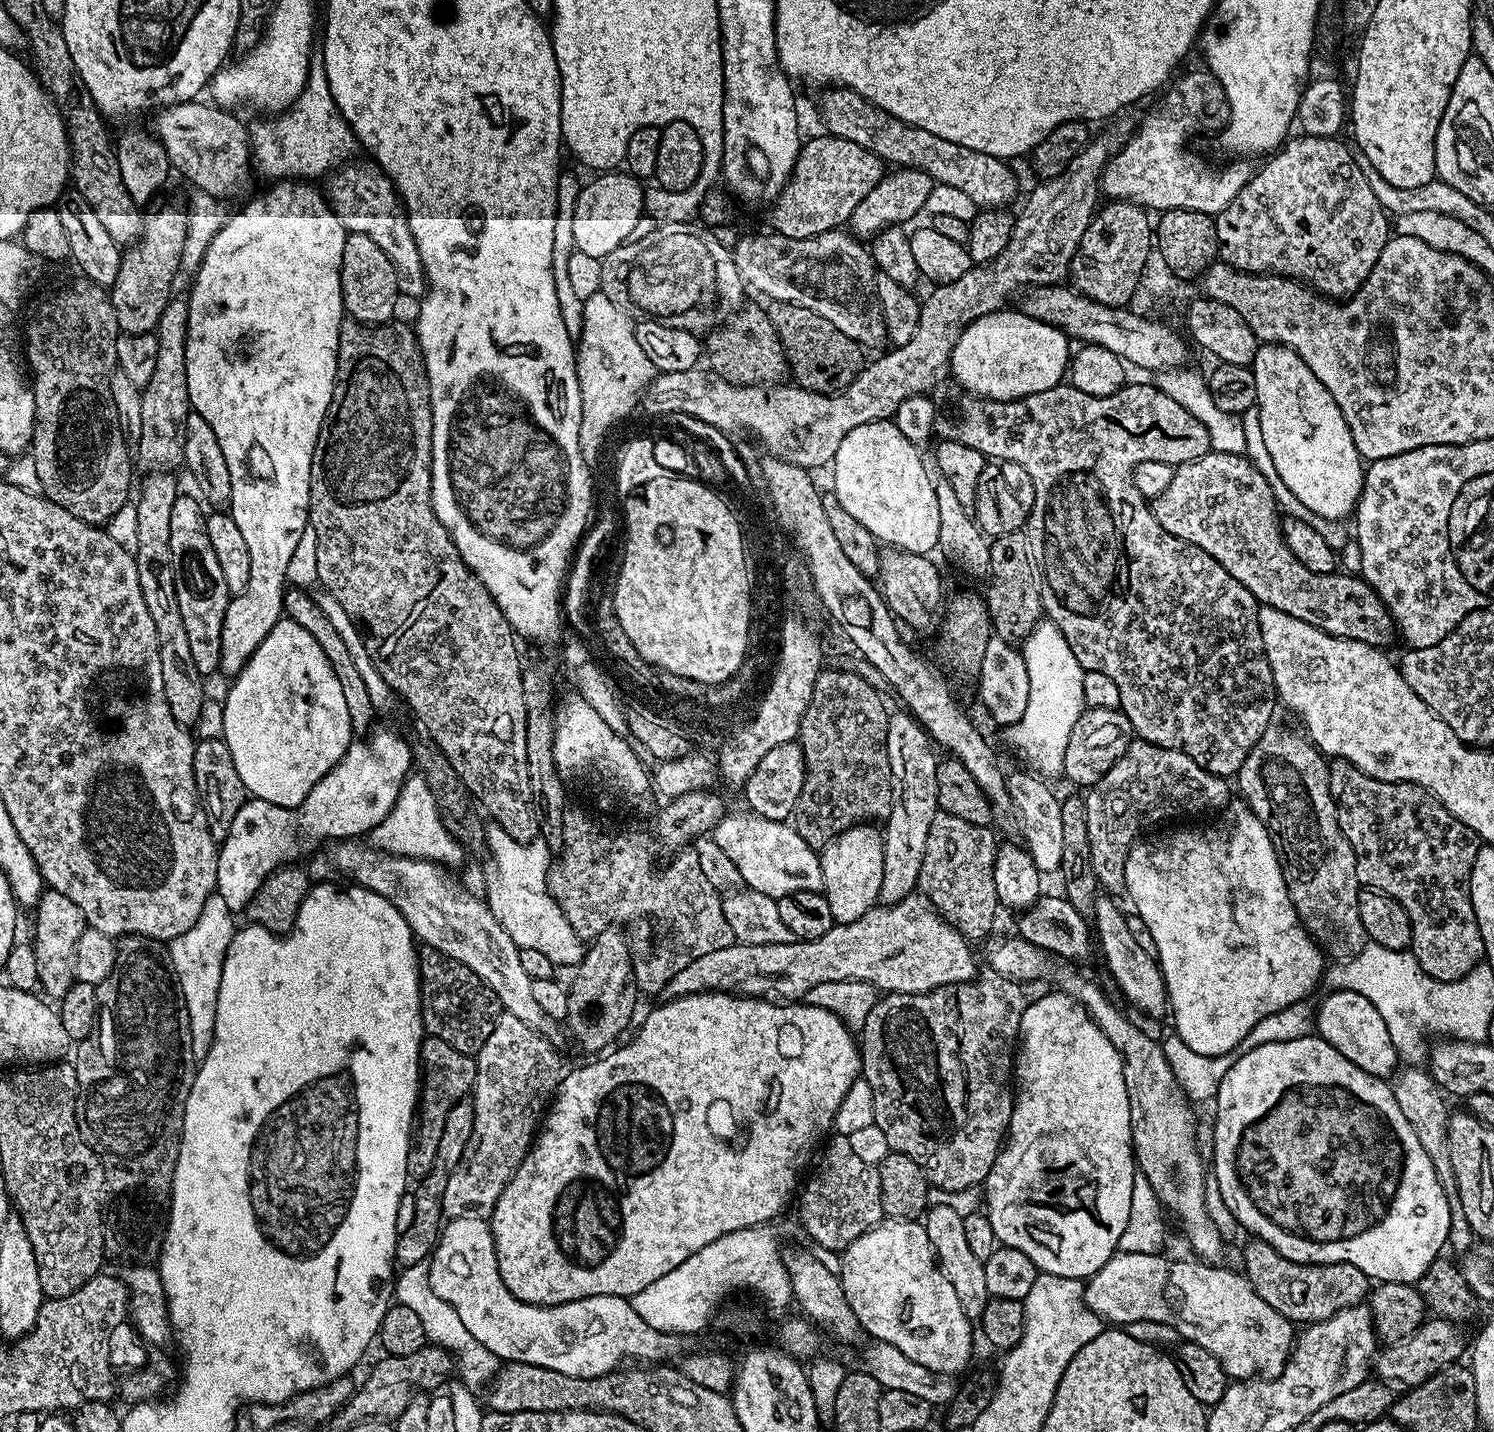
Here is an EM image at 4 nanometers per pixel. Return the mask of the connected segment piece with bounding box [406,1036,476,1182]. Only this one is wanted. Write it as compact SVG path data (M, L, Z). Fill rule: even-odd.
M428 1036L420 1042L420 1090L418 1093L418 1119L414 1131L408 1141L406 1154L406 1170L408 1179L419 1182L430 1174L434 1166L434 1158L438 1158L438 1141L442 1138L442 1129L446 1126L446 1114L454 1110L459 1100L471 1093L476 1081L476 1062L473 1057L462 1054L450 1046L450 1042L442 1042L442 1038Z

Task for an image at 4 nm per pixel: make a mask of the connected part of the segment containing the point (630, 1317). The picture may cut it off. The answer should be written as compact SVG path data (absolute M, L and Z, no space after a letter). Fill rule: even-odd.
M463 1216L462 1218L449 1219L440 1229L440 1239L436 1241L436 1249L432 1251L427 1265L430 1286L434 1290L434 1294L438 1294L438 1298L442 1298L442 1302L450 1302L450 1306L454 1306L454 1314L458 1314L458 1318L462 1318L462 1326L466 1326L466 1330L470 1330L470 1334L474 1338L478 1338L478 1342L482 1342L482 1346L486 1346L486 1350L490 1350L490 1354L494 1354L497 1361L542 1366L546 1370L558 1370L558 1374L570 1374L570 1378L598 1378L607 1372L615 1372L625 1362L668 1362L671 1361L668 1360L671 1356L677 1355L676 1357L679 1357L681 1355L681 1337L670 1332L654 1330L654 1326L650 1326L650 1322L646 1322L646 1318L642 1318L642 1314L638 1314L638 1310L634 1310L632 1301L627 1296L591 1296L574 1302L555 1304L549 1308L543 1308L537 1304L527 1304L518 1298L514 1298L514 1294L510 1294L506 1282L502 1282L502 1274L498 1270L498 1258L492 1238L492 1229L489 1221L483 1216L478 1218Z

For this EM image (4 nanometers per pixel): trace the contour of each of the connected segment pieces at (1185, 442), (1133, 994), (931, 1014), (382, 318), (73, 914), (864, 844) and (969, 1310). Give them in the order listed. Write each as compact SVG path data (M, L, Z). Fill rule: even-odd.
M1061 382L1054 385L1052 389L1042 390L1041 393L1030 394L1026 397L1020 397L1012 401L994 401L979 398L965 398L960 404L960 413L956 416L956 424L952 420L937 419L935 435L940 440L957 440L962 442L962 446L974 446L974 450L978 450L985 458L991 458L996 462L1016 462L1028 471L1031 481L1034 482L1035 499L1032 508L1029 511L1026 521L1026 531L1030 538L1030 546L1034 546L1034 554L1036 560L1040 564L1040 593L1042 594L1042 602L1044 603L1043 615L1047 617L1051 623L1058 626L1058 630L1066 638L1066 642L1070 646L1070 650L1074 650L1074 658L1078 658L1078 662L1084 667L1085 672L1097 672L1098 674L1106 674L1106 678L1110 678L1114 682L1114 686L1118 686L1118 694L1120 695L1120 711L1126 714L1126 718L1132 724L1132 731L1139 739L1144 740L1148 744L1157 744L1163 748L1170 750L1178 750L1182 754L1186 754L1190 758L1194 758L1194 762L1198 762L1198 766L1202 766L1210 774L1215 776L1223 776L1232 778L1237 775L1242 766L1242 762L1246 762L1246 754L1250 754L1250 750L1254 746L1254 742L1258 742L1258 738L1262 738L1264 731L1273 723L1272 715L1278 707L1278 697L1276 692L1274 674L1271 672L1270 662L1267 660L1267 654L1263 650L1262 630L1259 629L1259 612L1261 605L1254 598L1254 594L1250 594L1250 590L1246 590L1246 586L1242 586L1242 582L1238 582L1238 578L1234 578L1221 564L1214 562L1214 558L1210 558L1210 554L1206 554L1198 546L1194 546L1190 542L1186 542L1182 538L1178 538L1174 534L1170 534L1166 530L1162 530L1162 526L1158 522L1158 518L1153 514L1149 501L1138 490L1138 486L1132 481L1132 471L1136 469L1137 464L1146 462L1166 462L1173 466L1185 464L1187 460L1197 460L1204 457L1211 451L1210 438L1208 437L1208 428L1202 426L1202 422L1198 422L1198 418L1194 418L1194 414L1190 414L1190 410L1186 410L1182 406L1178 406L1178 402L1174 402L1174 398L1170 398L1155 383L1152 384L1132 384L1125 383L1124 387L1117 390L1116 393L1110 394L1108 397L1091 397L1090 394L1083 393L1082 390L1073 388L1068 382Z
M1108 894L1096 897L1096 911L1094 913L1094 936L1098 941L1098 952L1104 955L1104 964L1112 975L1114 983L1120 987L1120 992L1140 1012L1148 1016L1160 1016L1169 1011L1168 991L1164 985L1164 976L1160 973L1160 965L1155 956L1146 954L1142 946L1130 934L1126 927L1125 909L1120 909Z
M984 970L971 982L966 984L951 984L935 988L932 992L918 994L902 994L889 992L881 995L875 1006L866 1014L866 1022L858 1036L860 1050L860 1067L862 1078L870 1086L874 1094L874 1118L872 1122L886 1134L889 1152L906 1154L906 1158L914 1158L918 1166L928 1176L929 1185L933 1189L941 1188L944 1192L964 1192L967 1188L983 1185L984 1179L990 1174L990 1166L994 1166L996 1156L1008 1135L1008 1123L1012 1117L1012 1101L1014 1099L1014 1053L1018 1048L1020 1023L1022 1014L1037 1000L1050 991L1047 979L1012 980L1008 976L999 976L997 972Z
M347 233L342 246L340 285L345 313L363 324L387 324L396 312L396 296L401 295L390 258L366 234Z
M51 890L45 891L40 897L40 903L35 905L36 912L36 940L34 939L34 947L36 950L36 965L38 966L38 984L42 989L43 995L58 1002L70 990L70 986L74 982L74 965L76 962L76 946L78 938L82 938L85 930L84 915L82 910L78 908L77 903L72 902L70 898L66 898L66 894L58 894Z
M872 824L856 825L825 845L819 857L823 874L823 894L830 903L833 921L837 924L857 921L879 901L885 861L883 833Z
M935 1204L927 1209L922 1223L932 1243L932 1251L936 1254L936 1263L950 1282L950 1286L954 1286L954 1294L958 1294L958 1306L962 1306L966 1318L973 1322L979 1321L982 1310L986 1310L990 1299L986 1290L984 1261L974 1258L974 1253L966 1242L966 1233L962 1227L964 1221L962 1212L951 1208L948 1204Z

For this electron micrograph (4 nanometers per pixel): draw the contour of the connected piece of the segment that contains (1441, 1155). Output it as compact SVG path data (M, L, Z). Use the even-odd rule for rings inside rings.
M1420 1066L1401 1067L1395 1073L1391 1086L1398 1107L1402 1109L1402 1114L1406 1114L1406 1122L1410 1122L1410 1126L1414 1126L1414 1132L1417 1134L1423 1150L1426 1151L1426 1154L1434 1163L1435 1173L1438 1174L1438 1180L1442 1182L1444 1193L1447 1194L1451 1210L1450 1234L1448 1235L1449 1247L1458 1250L1457 1252L1467 1251L1472 1247L1474 1237L1469 1222L1466 1221L1466 1214L1462 1211L1461 1199L1458 1198L1456 1179L1450 1161L1448 1142L1450 1108L1446 1106L1445 1095L1437 1086L1431 1073Z

